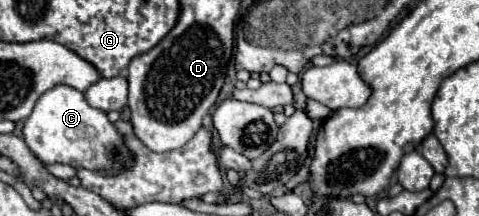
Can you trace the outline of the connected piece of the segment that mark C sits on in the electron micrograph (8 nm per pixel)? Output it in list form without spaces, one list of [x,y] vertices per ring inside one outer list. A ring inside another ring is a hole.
[[[55,86],[37,100],[31,116],[23,124],[23,140],[45,164],[59,162],[107,174],[115,174],[133,164],[133,158],[129,156],[117,128],[107,120],[107,114],[91,108],[83,92],[73,90],[71,86]]]

